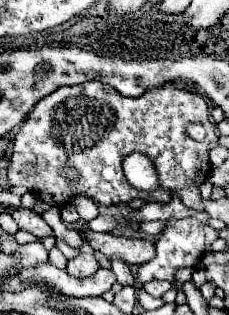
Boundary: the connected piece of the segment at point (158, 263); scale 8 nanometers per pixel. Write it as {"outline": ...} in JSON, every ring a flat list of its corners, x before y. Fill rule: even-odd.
{"outline":[[171,219,167,221,167,227,159,233,157,239,157,255,155,259,151,259,145,265,139,265,135,269,135,277,141,285,145,285,147,281,153,279,167,279,167,281,175,281,175,273,181,267,195,267,201,257,205,255,205,231,203,231,203,223,195,221,195,219]]}

